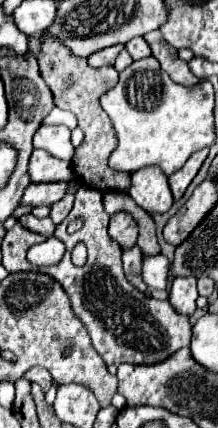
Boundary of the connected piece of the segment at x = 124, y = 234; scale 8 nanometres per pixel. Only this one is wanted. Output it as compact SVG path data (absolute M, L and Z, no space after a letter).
M117 212L111 216L111 230L109 236L119 242L123 250L133 248L137 242L137 222L129 212Z

